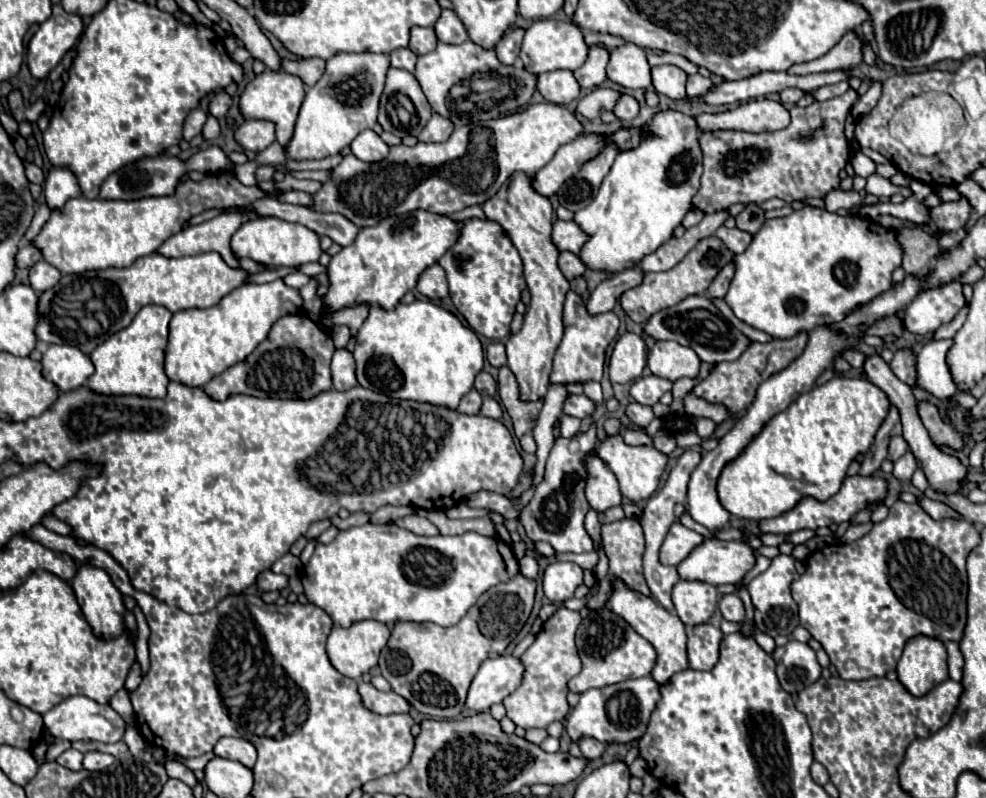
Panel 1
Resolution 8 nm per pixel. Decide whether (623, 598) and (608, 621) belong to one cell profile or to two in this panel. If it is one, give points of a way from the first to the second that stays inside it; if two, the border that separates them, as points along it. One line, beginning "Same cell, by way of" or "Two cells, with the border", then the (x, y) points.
Two cells, with the border (607, 608), (624, 618), (642, 638), (645, 638), (654, 646), (657, 658), (652, 675)

